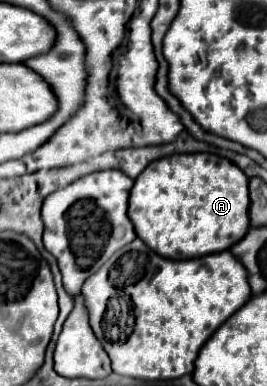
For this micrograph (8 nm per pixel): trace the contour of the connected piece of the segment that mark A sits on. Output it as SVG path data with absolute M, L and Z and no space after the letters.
M213 153L171 155L153 161L135 179L129 219L139 239L167 259L193 259L227 251L249 229L249 189L245 173Z

